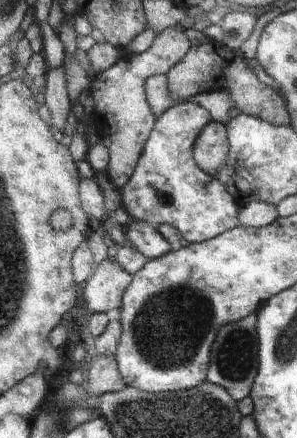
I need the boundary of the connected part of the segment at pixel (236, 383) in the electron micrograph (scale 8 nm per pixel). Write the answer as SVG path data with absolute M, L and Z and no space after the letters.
M254 312L236 323L226 323L224 327L219 328L211 348L211 362L206 381L226 389L239 403L242 399L248 398L254 389L259 370L258 360L258 316Z

